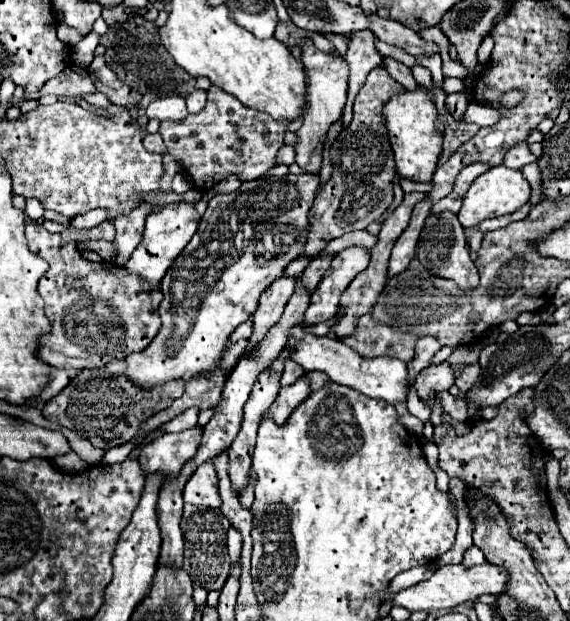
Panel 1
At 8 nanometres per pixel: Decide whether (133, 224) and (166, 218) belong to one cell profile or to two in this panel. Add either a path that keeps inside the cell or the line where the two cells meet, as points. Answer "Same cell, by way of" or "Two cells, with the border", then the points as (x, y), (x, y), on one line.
Two cells, with the border (125, 266), (131, 258), (133, 251), (137, 249), (142, 241), (147, 217), (159, 210), (161, 206)

